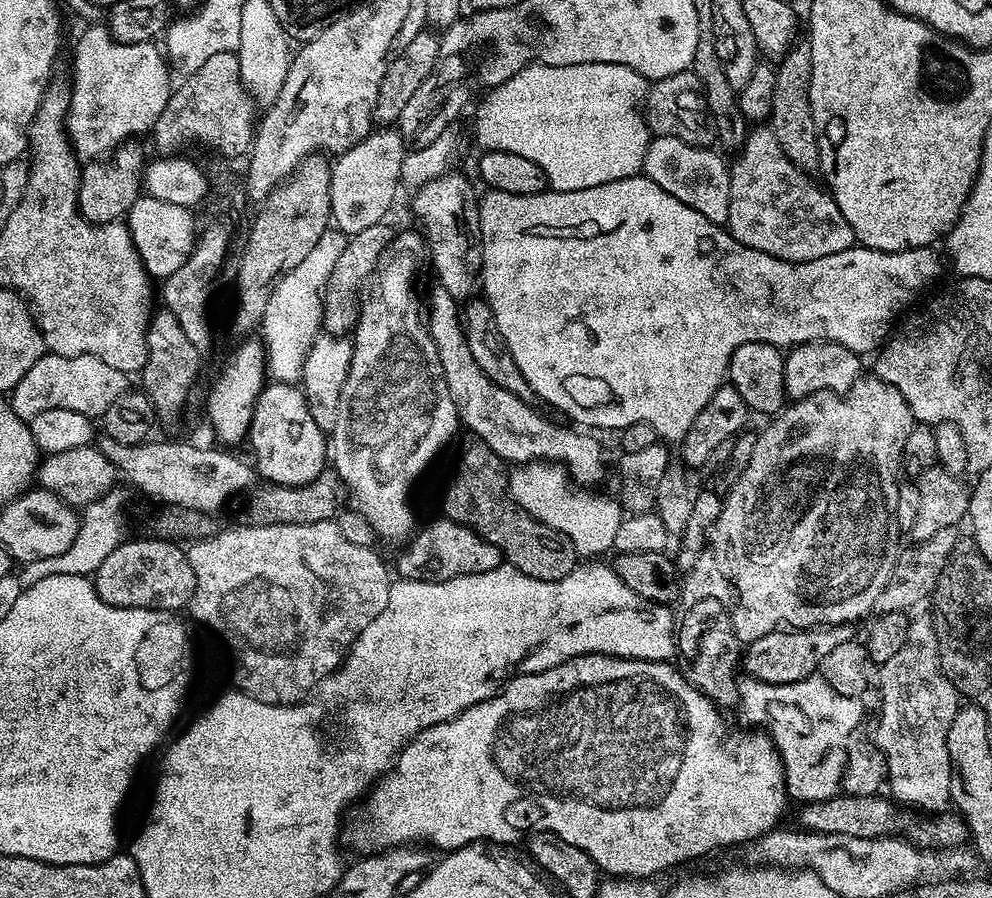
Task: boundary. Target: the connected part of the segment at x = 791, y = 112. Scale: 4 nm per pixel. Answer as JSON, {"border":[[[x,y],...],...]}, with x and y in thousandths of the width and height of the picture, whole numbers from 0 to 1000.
{"border":[[[802,47],[785,68],[780,91],[780,109],[776,130],[778,148],[784,154],[784,163],[788,163],[788,171],[800,180],[808,192],[822,193],[827,185],[825,139],[821,136],[821,127],[817,122],[815,108],[815,88],[817,87],[817,56],[814,48]]]}

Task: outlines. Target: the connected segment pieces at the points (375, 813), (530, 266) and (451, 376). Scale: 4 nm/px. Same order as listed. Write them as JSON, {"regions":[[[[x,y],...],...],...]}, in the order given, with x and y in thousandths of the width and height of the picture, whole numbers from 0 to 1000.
{"regions":[[[[592,726],[589,731],[577,731],[574,735],[568,735],[563,742],[558,742],[554,746],[546,746],[545,748],[530,748],[527,753],[518,753],[507,767],[494,776],[492,780],[482,782],[478,786],[474,786],[470,791],[466,791],[456,802],[450,804],[442,804],[438,808],[433,808],[429,813],[425,813],[416,824],[411,825],[407,833],[403,836],[399,844],[399,850],[387,861],[386,865],[375,874],[370,883],[367,895],[367,913],[363,909],[359,909],[355,913],[355,935],[361,943],[367,944],[368,950],[378,951],[386,949],[388,944],[402,944],[404,942],[423,942],[431,941],[436,945],[448,944],[447,947],[459,947],[468,944],[472,940],[480,940],[488,938],[484,935],[497,935],[500,940],[512,940],[519,933],[520,927],[528,927],[527,929],[535,929],[537,927],[554,927],[557,931],[567,933],[567,938],[575,938],[575,942],[583,942],[583,947],[591,947],[591,951],[595,951],[595,955],[601,961],[606,972],[612,973],[617,978],[661,978],[664,971],[669,971],[672,967],[677,967],[680,962],[690,962],[693,958],[702,958],[705,953],[714,953],[717,949],[722,949],[725,944],[738,944],[741,940],[753,941],[755,938],[761,938],[766,931],[771,931],[773,927],[779,925],[783,921],[782,918],[790,909],[790,899],[796,895],[796,888],[790,875],[790,851],[786,847],[786,839],[780,832],[780,825],[777,820],[767,817],[765,814],[754,813],[758,815],[738,815],[734,820],[734,811],[730,807],[727,790],[718,783],[718,778],[703,768],[691,753],[688,752],[685,745],[680,738],[670,737],[667,735],[634,735],[631,731],[609,731],[605,726]]],[[[648,194],[623,198],[623,203],[611,203],[607,207],[595,207],[591,212],[575,212],[574,214],[549,212],[537,218],[523,218],[522,216],[502,214],[499,212],[492,212],[489,213],[489,215],[489,218],[487,215],[482,223],[484,228],[487,333],[491,334],[493,341],[498,345],[498,359],[502,359],[502,369],[504,369],[504,374],[508,379],[508,384],[512,386],[513,394],[518,399],[522,412],[526,414],[526,421],[530,421],[530,425],[534,430],[537,442],[543,443],[543,441],[545,441],[554,453],[561,454],[565,459],[570,459],[575,467],[582,468],[582,470],[577,470],[593,479],[601,479],[597,477],[618,477],[618,479],[624,479],[635,474],[639,470],[651,470],[655,474],[659,474],[661,484],[666,491],[674,492],[673,490],[678,490],[678,492],[684,492],[690,489],[690,484],[696,479],[696,474],[700,474],[700,465],[704,465],[704,461],[708,461],[708,452],[712,452],[712,448],[716,448],[716,443],[720,443],[722,435],[731,427],[734,404],[740,394],[740,390],[744,390],[744,385],[755,383],[756,381],[764,381],[765,383],[779,383],[781,388],[787,390],[797,390],[804,383],[816,383],[822,379],[836,379],[845,385],[853,385],[853,390],[864,394],[872,394],[871,392],[879,391],[879,393],[882,393],[884,389],[888,386],[892,375],[896,373],[897,366],[900,364],[899,355],[901,355],[934,316],[942,315],[948,307],[948,285],[943,281],[945,277],[940,274],[934,276],[918,276],[917,278],[909,278],[908,281],[886,281],[880,276],[860,274],[849,278],[845,283],[833,283],[833,287],[821,285],[807,288],[805,292],[785,288],[776,283],[772,283],[768,278],[760,278],[759,276],[753,276],[750,272],[745,272],[741,265],[734,259],[733,253],[716,247],[708,238],[704,238],[704,234],[692,229],[692,225],[683,225],[683,220],[679,220],[679,216],[667,212],[667,207],[663,207],[663,203],[659,203],[655,197]]],[[[436,318],[432,323],[431,334],[429,330],[429,360],[446,403],[450,430],[454,430],[454,443],[458,443],[463,471],[467,476],[469,472],[475,484],[490,492],[490,497],[494,497],[494,501],[498,501],[498,506],[513,518],[535,517],[537,512],[559,514],[569,518],[582,539],[601,541],[609,530],[609,503],[597,487],[600,484],[580,476],[568,477],[551,468],[544,463],[542,455],[535,454],[537,451],[533,447],[514,439],[514,434],[506,434],[506,430],[490,421],[482,403],[478,403],[478,394],[474,394],[462,335],[449,321]]]]}

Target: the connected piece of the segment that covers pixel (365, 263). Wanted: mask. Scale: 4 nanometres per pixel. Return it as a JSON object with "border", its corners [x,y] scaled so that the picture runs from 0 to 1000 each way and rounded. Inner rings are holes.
{"border":[[[391,247],[369,252],[369,256],[361,256],[361,261],[351,264],[349,278],[345,278],[345,284],[341,287],[337,301],[333,301],[333,310],[327,320],[326,364],[332,371],[351,372],[358,366],[359,356],[363,353],[365,322],[368,320],[373,304],[382,295],[387,282],[391,280],[391,273],[395,271],[396,266],[397,254],[394,254]]]}

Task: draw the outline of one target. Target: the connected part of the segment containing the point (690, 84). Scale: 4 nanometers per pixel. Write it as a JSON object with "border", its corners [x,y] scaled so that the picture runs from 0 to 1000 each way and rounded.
{"border":[[[698,79],[675,82],[660,90],[652,99],[647,117],[649,135],[653,137],[654,148],[658,153],[670,151],[683,154],[702,165],[713,165],[723,159],[722,139],[718,136],[718,126],[710,111],[710,100],[706,88]]]}

